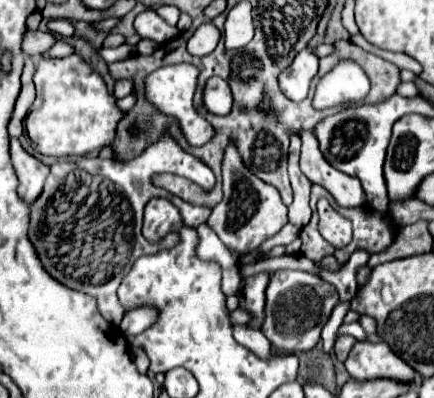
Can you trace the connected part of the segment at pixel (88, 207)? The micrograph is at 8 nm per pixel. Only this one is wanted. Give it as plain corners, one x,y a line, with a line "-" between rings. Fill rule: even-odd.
162,135
142,155
130,161
114,161
102,157
86,157
80,161
56,161
50,167
50,175
42,193
30,203
30,227
28,237
36,249
42,267
68,289
88,293
96,299
102,317
118,327
124,309
116,297
116,289
122,277
130,271
134,261
144,255
154,255
178,245
180,235
168,233
158,243
148,243
142,237
142,211
152,197
166,197
182,213
182,223
198,227
210,217
210,209
204,205
192,205
182,197
152,183
154,175
172,173
194,181
204,191
214,187
214,173
194,155
186,153
172,135

